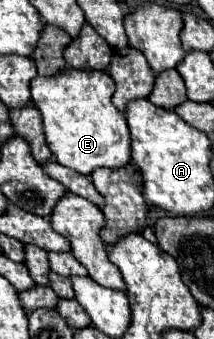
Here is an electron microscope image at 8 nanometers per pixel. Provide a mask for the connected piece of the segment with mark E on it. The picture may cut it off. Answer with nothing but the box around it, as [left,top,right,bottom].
[31,69,131,175]

